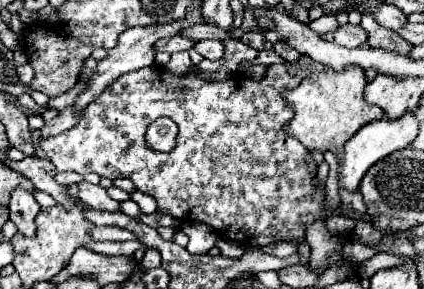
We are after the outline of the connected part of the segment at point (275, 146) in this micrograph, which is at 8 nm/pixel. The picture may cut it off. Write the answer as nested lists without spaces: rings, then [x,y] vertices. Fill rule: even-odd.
[[[271,64],[267,68],[267,74],[261,80],[253,80],[253,78],[249,78],[245,74],[243,76],[233,76],[233,78],[225,78],[225,80],[205,80],[205,78],[199,78],[195,72],[187,72],[183,76],[175,76],[175,74],[167,72],[165,68],[161,68],[161,66],[147,66],[147,68],[141,68],[141,70],[123,74],[99,98],[95,98],[95,102],[91,102],[83,110],[81,120],[71,130],[63,132],[63,134],[57,134],[57,136],[51,136],[47,140],[41,140],[39,146],[47,152],[47,156],[51,158],[51,162],[55,164],[57,170],[63,170],[63,172],[71,170],[71,172],[77,172],[77,174],[97,172],[99,176],[105,176],[105,178],[111,178],[111,180],[115,180],[115,178],[129,178],[135,184],[135,190],[139,190],[143,194],[149,194],[149,196],[153,196],[157,200],[157,212],[169,214],[169,216],[173,216],[175,220],[181,220],[181,222],[203,222],[203,224],[209,224],[211,228],[215,228],[219,232],[227,232],[227,238],[231,242],[237,242],[243,248],[261,248],[261,246],[267,246],[267,244],[273,244],[273,242],[279,242],[279,240],[287,240],[289,242],[289,234],[291,234],[291,242],[299,244],[299,242],[305,240],[303,226],[307,222],[317,220],[319,216],[325,218],[329,214],[329,212],[323,210],[325,188],[319,186],[319,192],[317,192],[317,186],[315,186],[315,170],[317,168],[315,168],[315,162],[311,158],[311,152],[297,138],[291,138],[291,136],[287,136],[283,132],[283,126],[293,116],[291,104],[287,104],[287,100],[283,98],[283,90],[289,90],[289,88],[297,86],[299,78],[309,76],[309,72],[313,72],[313,68],[299,68],[295,74],[289,74],[285,64]],[[161,116],[171,118],[179,126],[177,144],[175,144],[175,148],[171,152],[155,152],[155,150],[151,150],[147,146],[147,140],[145,140],[147,126],[151,124],[151,120],[157,120]]]

